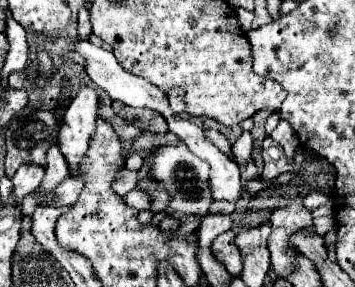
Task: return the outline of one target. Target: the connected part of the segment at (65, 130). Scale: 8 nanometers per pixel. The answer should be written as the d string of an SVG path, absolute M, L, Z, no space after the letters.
M82 84L76 98L70 102L64 114L64 124L60 128L58 138L60 150L72 172L76 172L88 148L88 140L94 132L96 112L98 112L98 94L94 92L94 88Z

